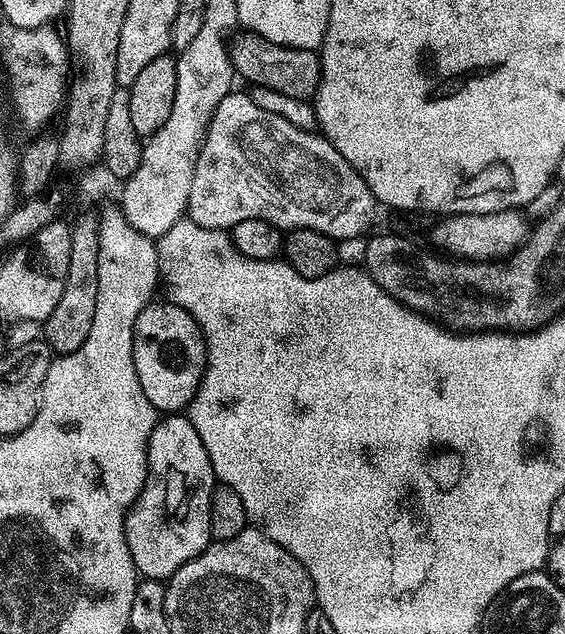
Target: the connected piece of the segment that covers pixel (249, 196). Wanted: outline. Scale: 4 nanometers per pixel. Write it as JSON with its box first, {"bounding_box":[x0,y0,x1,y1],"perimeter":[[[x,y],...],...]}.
{"bounding_box":[187,90,379,242],"perimeter":[[[240,90],[230,92],[223,102],[219,102],[195,162],[187,209],[188,220],[204,228],[231,230],[239,222],[259,218],[282,230],[319,230],[333,241],[340,242],[356,236],[364,237],[370,231],[368,228],[373,224],[377,208],[379,201],[373,197],[367,182],[363,182],[347,158],[343,158],[343,154],[339,154],[339,150],[335,150],[335,146],[331,146],[324,136],[314,131],[299,130],[299,126],[291,126],[287,118],[267,114],[267,110],[255,106],[252,95],[245,93],[244,96]]]}

